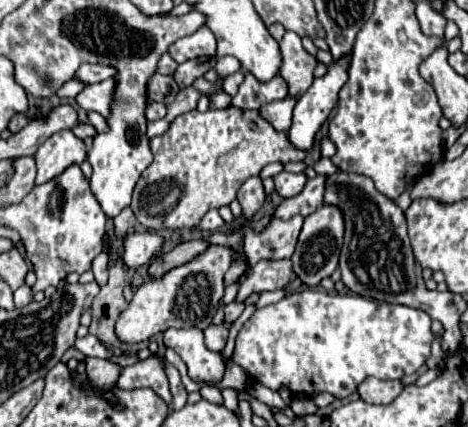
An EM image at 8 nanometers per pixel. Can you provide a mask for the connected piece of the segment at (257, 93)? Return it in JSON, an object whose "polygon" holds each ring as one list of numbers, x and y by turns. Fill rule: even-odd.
{"polygon":[[243,71,245,79,239,85,239,93,233,97,233,107,239,109,259,109,265,103,283,99,287,95,287,85,281,75,269,79,269,81,257,81,249,71]]}

